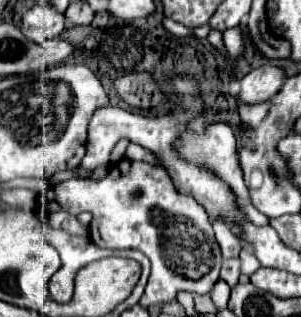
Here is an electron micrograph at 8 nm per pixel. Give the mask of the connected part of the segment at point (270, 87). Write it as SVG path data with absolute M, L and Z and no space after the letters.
M261 66L251 70L241 82L237 92L239 104L259 104L273 98L283 86L283 70L275 66Z

